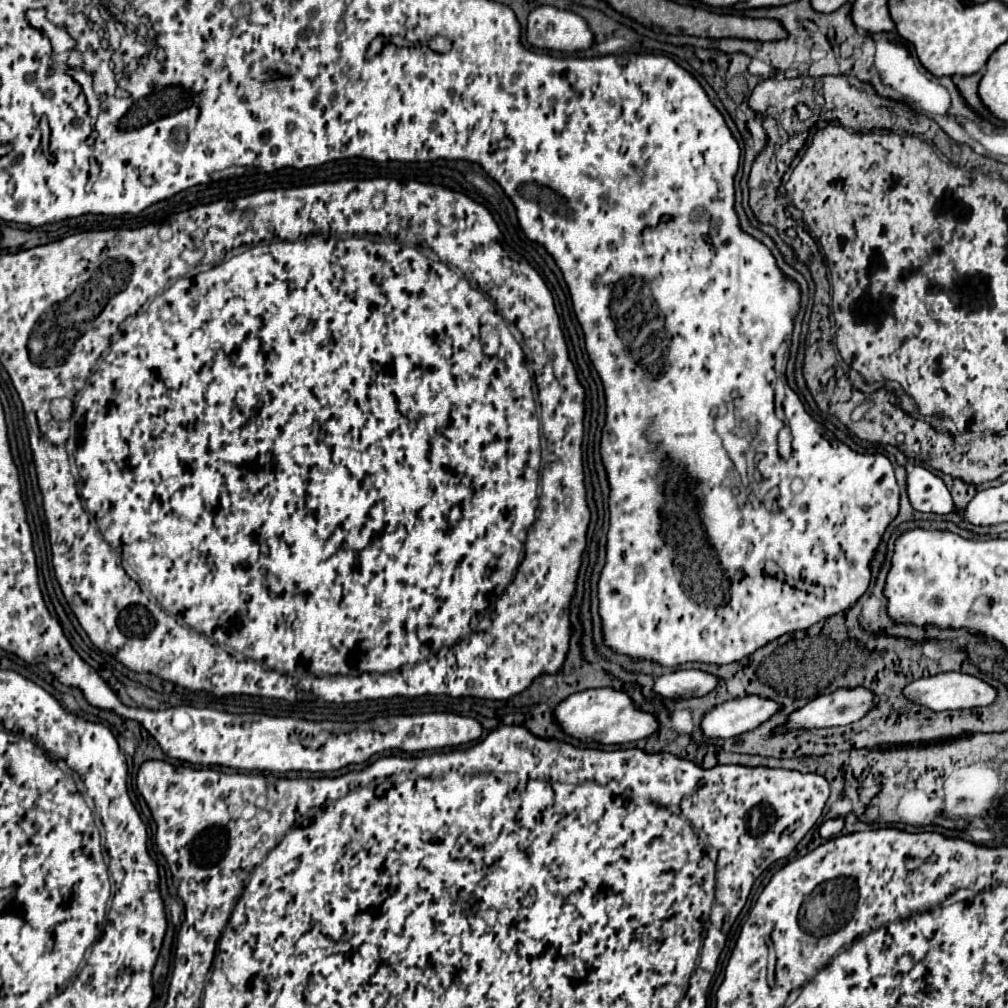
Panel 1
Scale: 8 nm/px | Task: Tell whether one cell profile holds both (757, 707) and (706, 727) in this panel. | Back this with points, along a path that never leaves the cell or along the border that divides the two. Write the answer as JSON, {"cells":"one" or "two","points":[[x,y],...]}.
{"cells":"one","points":[[732,715]]}

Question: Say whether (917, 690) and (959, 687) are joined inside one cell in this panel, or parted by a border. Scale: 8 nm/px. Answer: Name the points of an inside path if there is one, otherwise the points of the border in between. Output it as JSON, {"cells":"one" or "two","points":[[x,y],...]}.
{"cells":"one","points":[[937,688]]}

